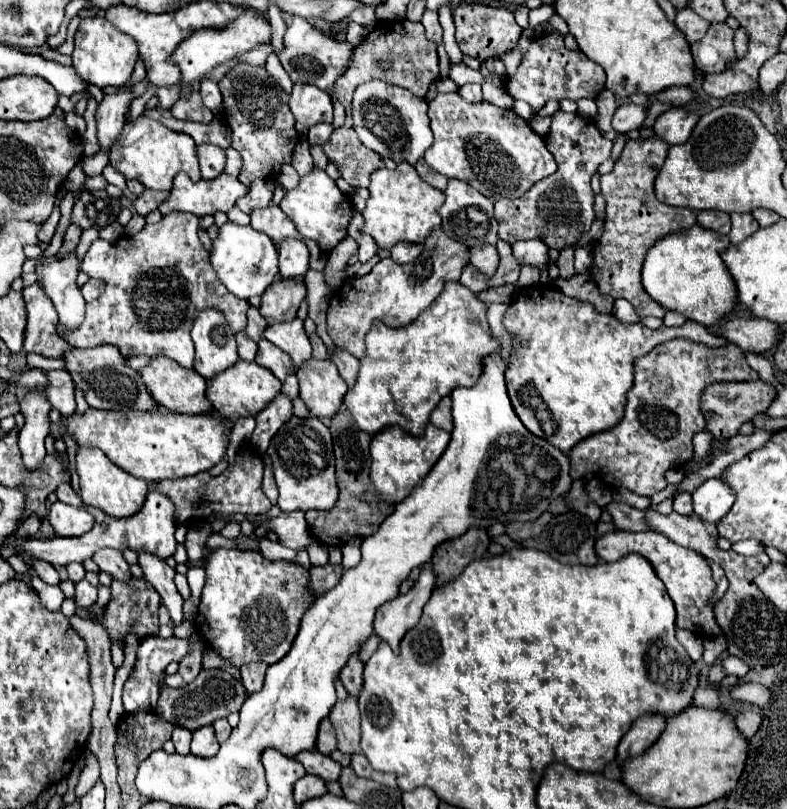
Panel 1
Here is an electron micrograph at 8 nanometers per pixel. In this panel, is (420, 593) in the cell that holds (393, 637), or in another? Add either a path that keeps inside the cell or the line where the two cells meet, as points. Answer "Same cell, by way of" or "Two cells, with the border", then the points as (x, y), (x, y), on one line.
Same cell, by way of (403, 602)

